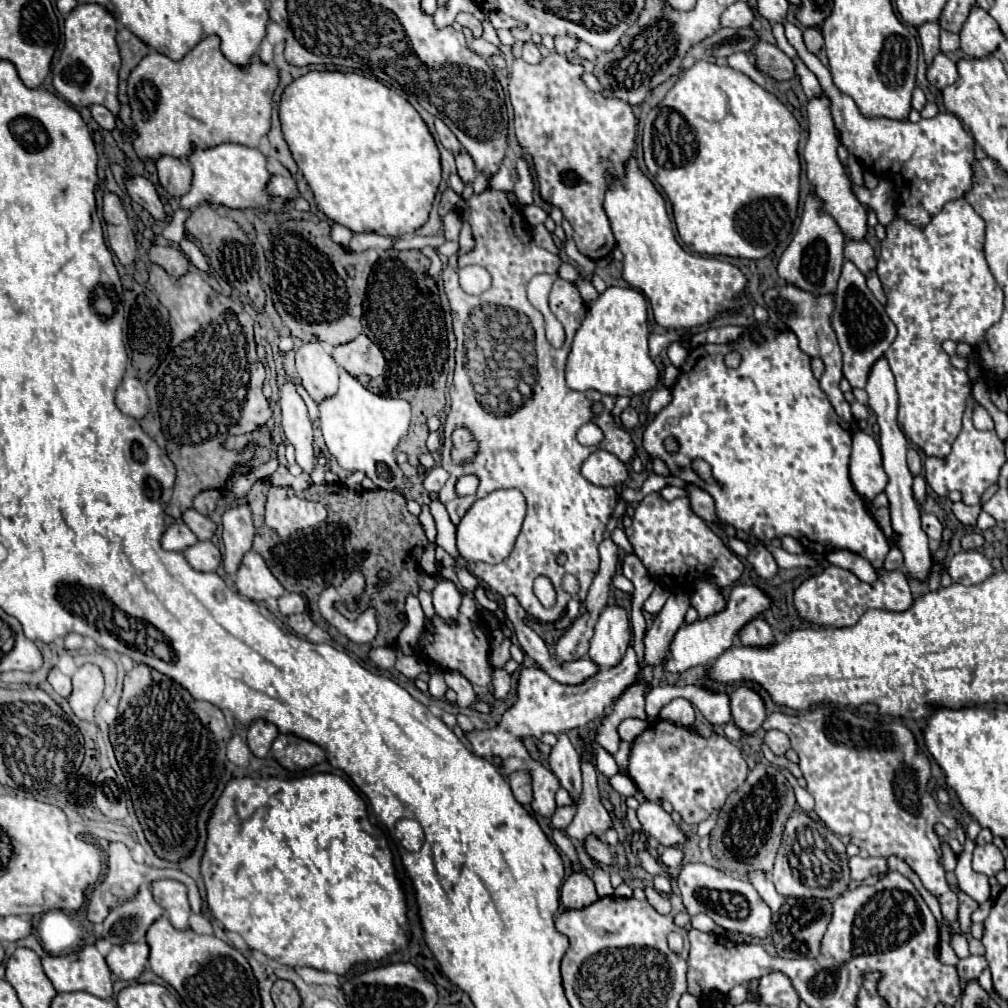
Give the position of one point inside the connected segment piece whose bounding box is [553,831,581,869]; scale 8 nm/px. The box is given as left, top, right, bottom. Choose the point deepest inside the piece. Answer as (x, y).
(563, 843)

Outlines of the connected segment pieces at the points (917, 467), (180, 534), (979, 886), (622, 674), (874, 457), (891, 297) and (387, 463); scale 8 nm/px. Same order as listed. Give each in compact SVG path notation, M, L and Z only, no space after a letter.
M911 447L911 449L909 449L909 453L907 453L907 463L909 463L909 469L911 469L911 473L913 473L913 475L921 473L923 459L921 459L919 449L915 449L915 447Z
M173 523L167 527L167 531L163 533L161 545L165 551L177 551L183 553L187 547L195 545L199 539L197 535L185 525L185 523Z
M967 839L965 845L963 845L963 853L959 855L955 875L957 875L959 887L961 887L969 897L973 897L977 903L985 903L985 901L989 899L991 887L989 887L987 875L981 875L981 873L977 873L977 871L971 869L973 847L975 847L975 843Z
M633 647L627 649L623 661L615 669L599 669L593 677L585 679L579 685L563 685L555 679L551 679L541 669L527 669L521 667L519 671L519 685L517 685L517 701L515 705L503 715L501 723L493 729L477 729L473 733L467 733L467 739L471 743L471 749L479 757L491 757L499 755L503 759L503 767L499 769L503 775L511 771L527 769L533 775L533 813L541 817L551 817L555 813L555 793L559 791L559 779L551 773L551 769L545 769L541 763L533 761L523 747L521 739L525 735L541 737L543 733L563 733L571 729L585 727L589 721L605 715L605 711L611 709L611 705L625 693L627 687L637 683L641 679L641 669L637 663L637 655Z
M857 431L853 435L853 453L849 463L849 473L855 491L873 501L889 481L883 463L881 463L881 449L879 443L865 431Z
M965 199L949 201L939 213L931 215L929 223L923 227L909 223L903 217L895 217L887 225L887 235L881 241L877 273L887 297L887 315L897 327L897 337L885 353L885 359L889 361L891 373L897 381L899 425L907 439L911 439L911 443L919 447L927 457L943 457L943 453L951 451L951 445L961 429L963 405L971 397L973 387L969 375L951 365L951 359L943 351L941 343L953 339L969 345L979 345L987 329L995 325L1003 313L1003 291L989 271L983 255L983 241L985 221Z
M341 371L339 391L319 405L319 419L325 445L341 469L363 471L377 489L395 491L411 487L411 481L401 473L395 461L395 447L401 437L407 435L411 421L411 407L407 401L373 395L347 371Z

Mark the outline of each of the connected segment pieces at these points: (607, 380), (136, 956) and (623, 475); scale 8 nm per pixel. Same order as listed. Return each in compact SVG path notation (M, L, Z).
M609 287L589 305L567 363L567 385L575 391L595 389L603 395L631 397L651 391L659 383L659 369L647 349L647 301L629 287Z
M125 943L115 945L107 955L107 965L111 971L123 981L135 981L145 971L149 959L149 945L147 943Z
M597 449L585 459L581 473L595 485L613 487L627 479L627 465L617 455L605 449Z

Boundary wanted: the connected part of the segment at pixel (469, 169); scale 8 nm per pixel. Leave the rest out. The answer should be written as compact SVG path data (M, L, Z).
M465 151L459 153L459 157L455 157L455 161L457 161L457 173L459 173L461 181L463 181L465 185L473 183L477 171L475 171L475 167L473 167L473 161L471 161L469 153L465 153Z

